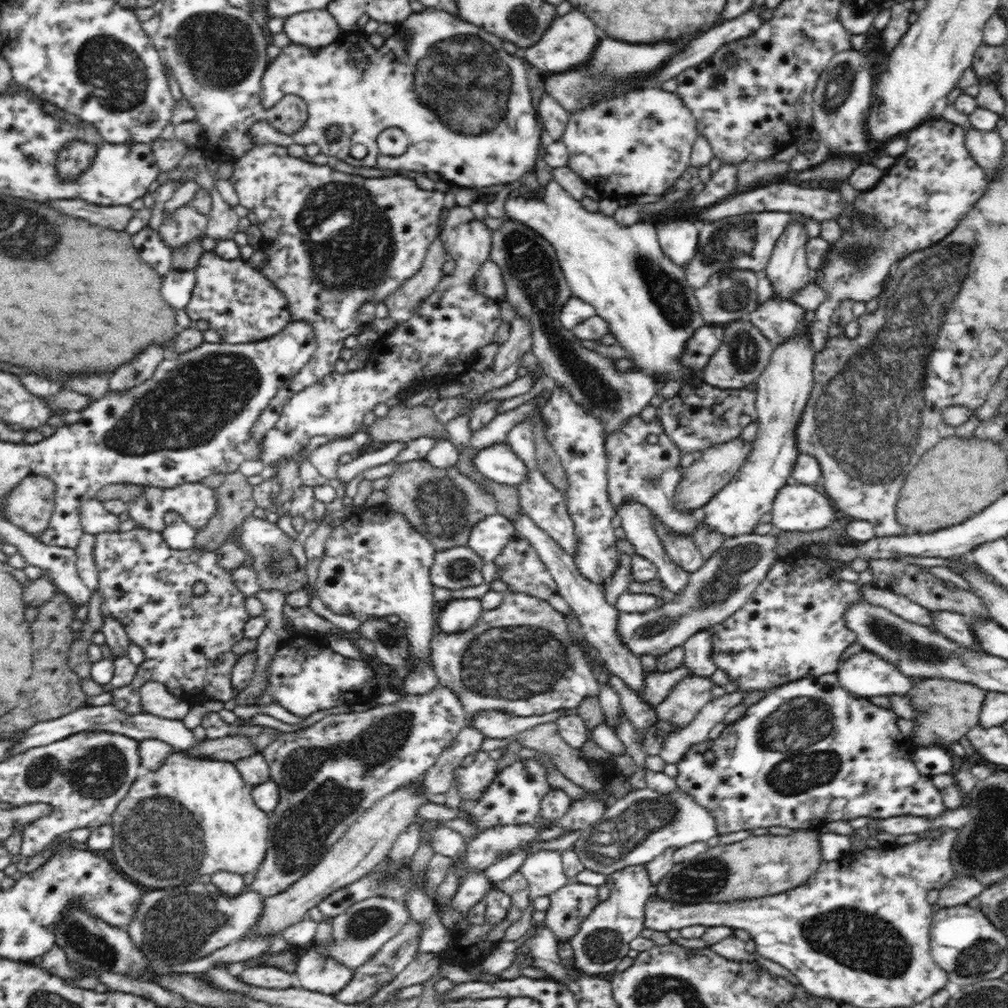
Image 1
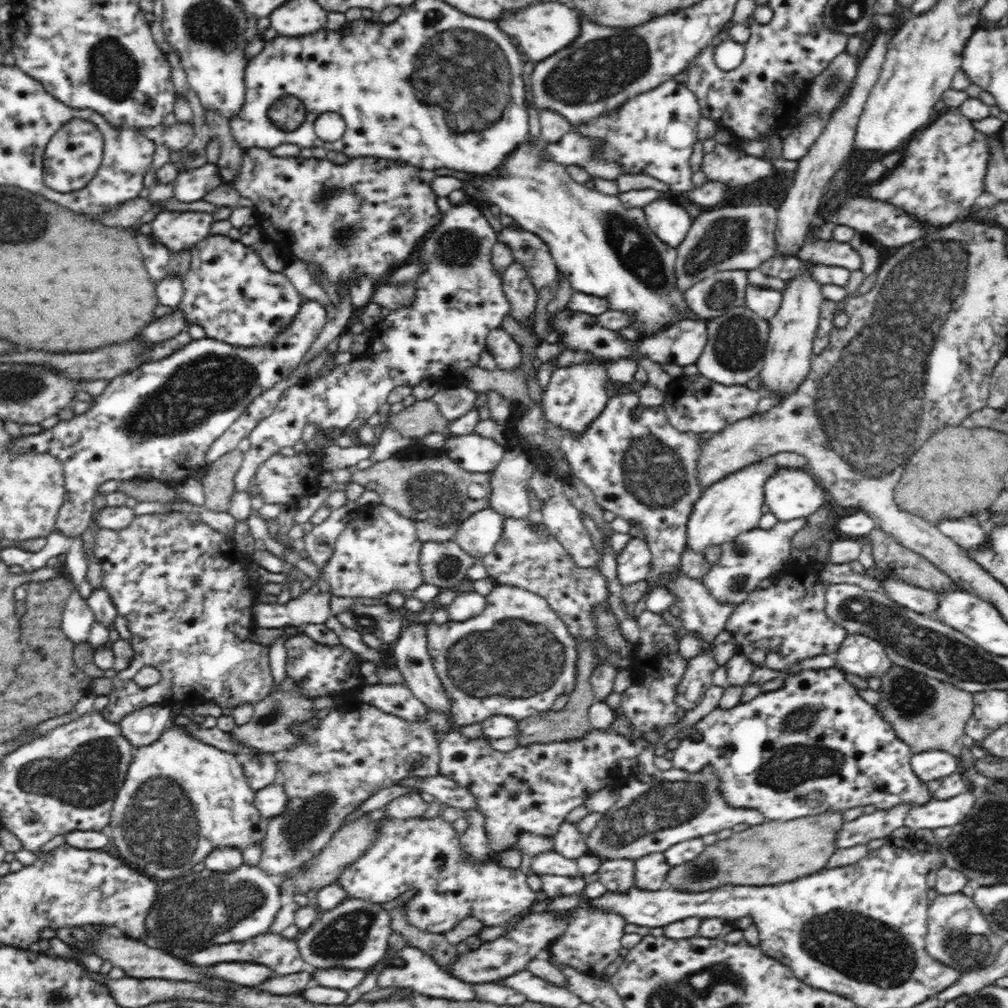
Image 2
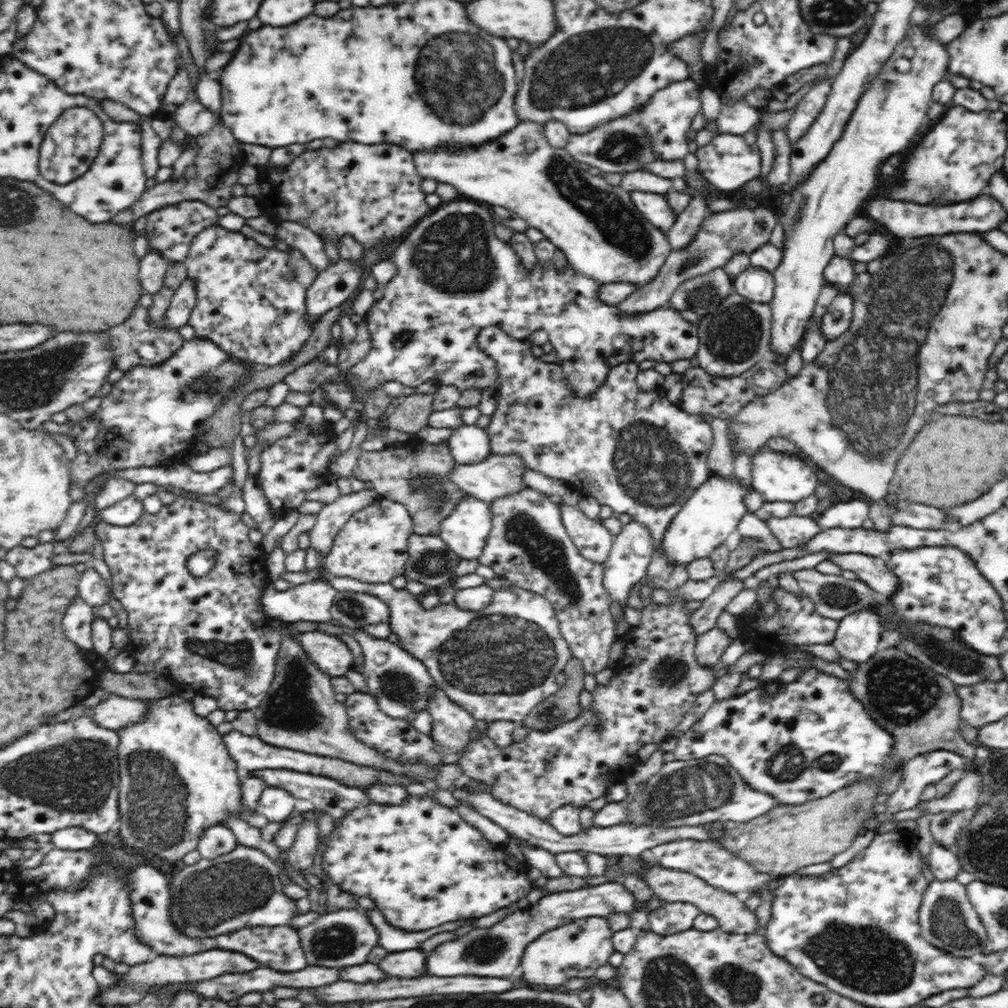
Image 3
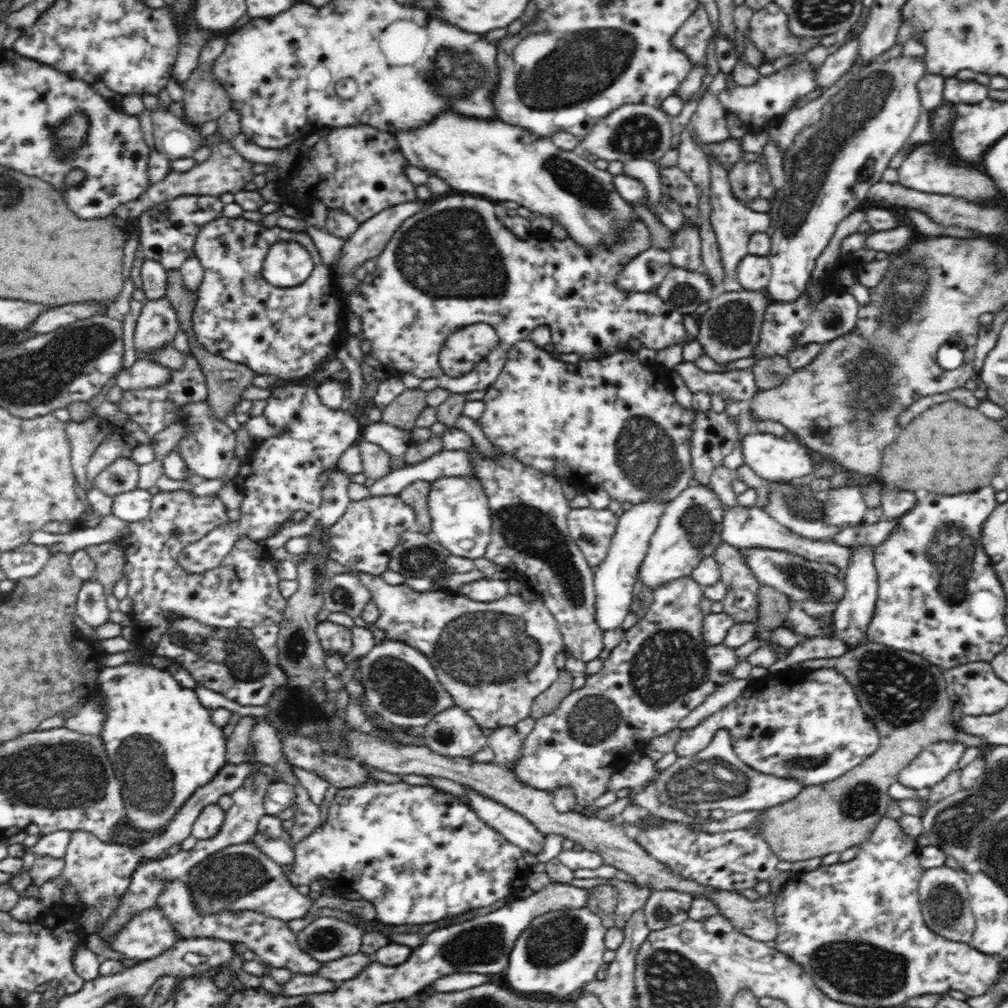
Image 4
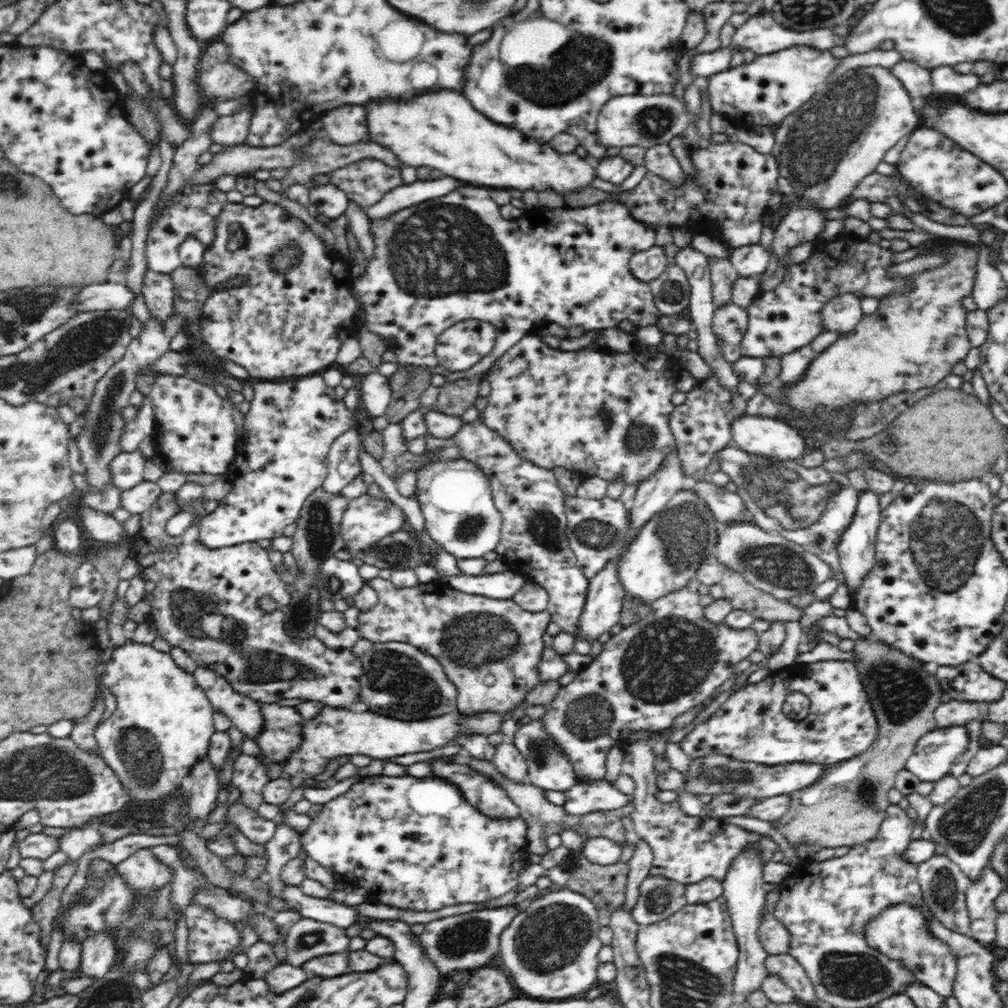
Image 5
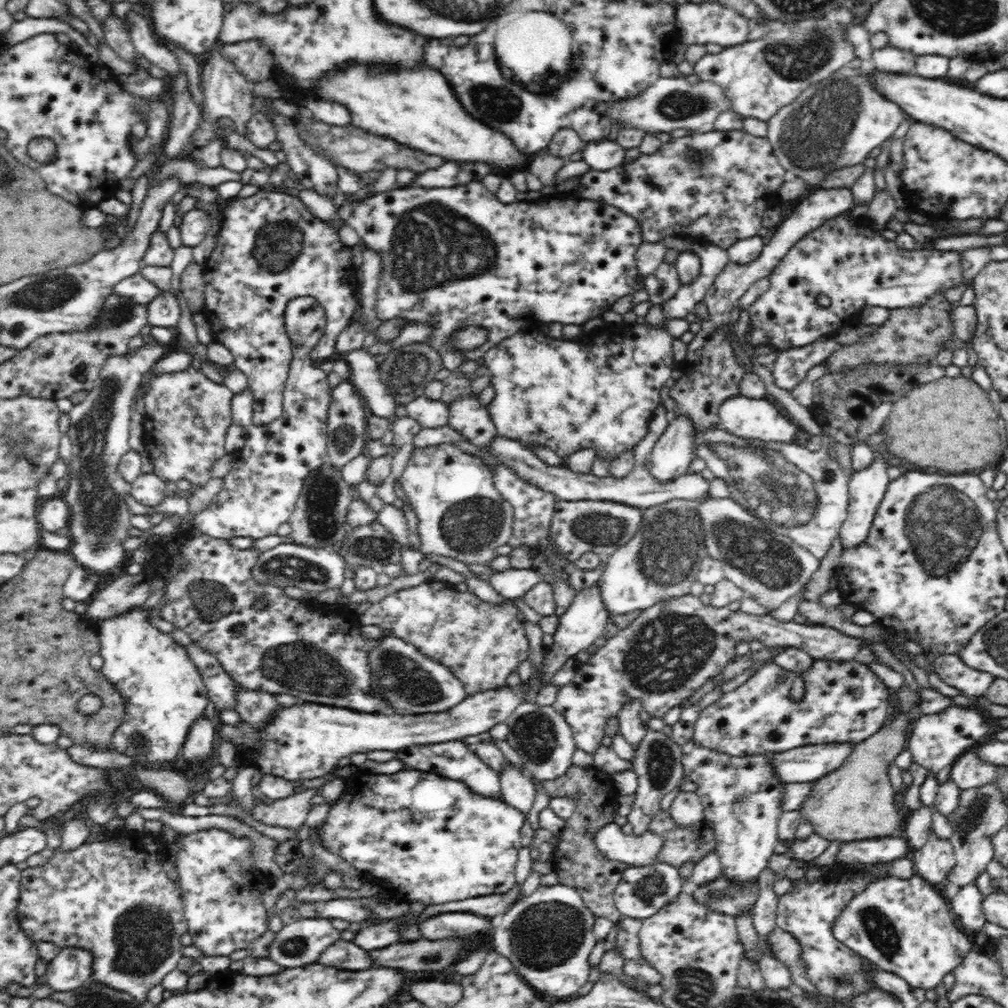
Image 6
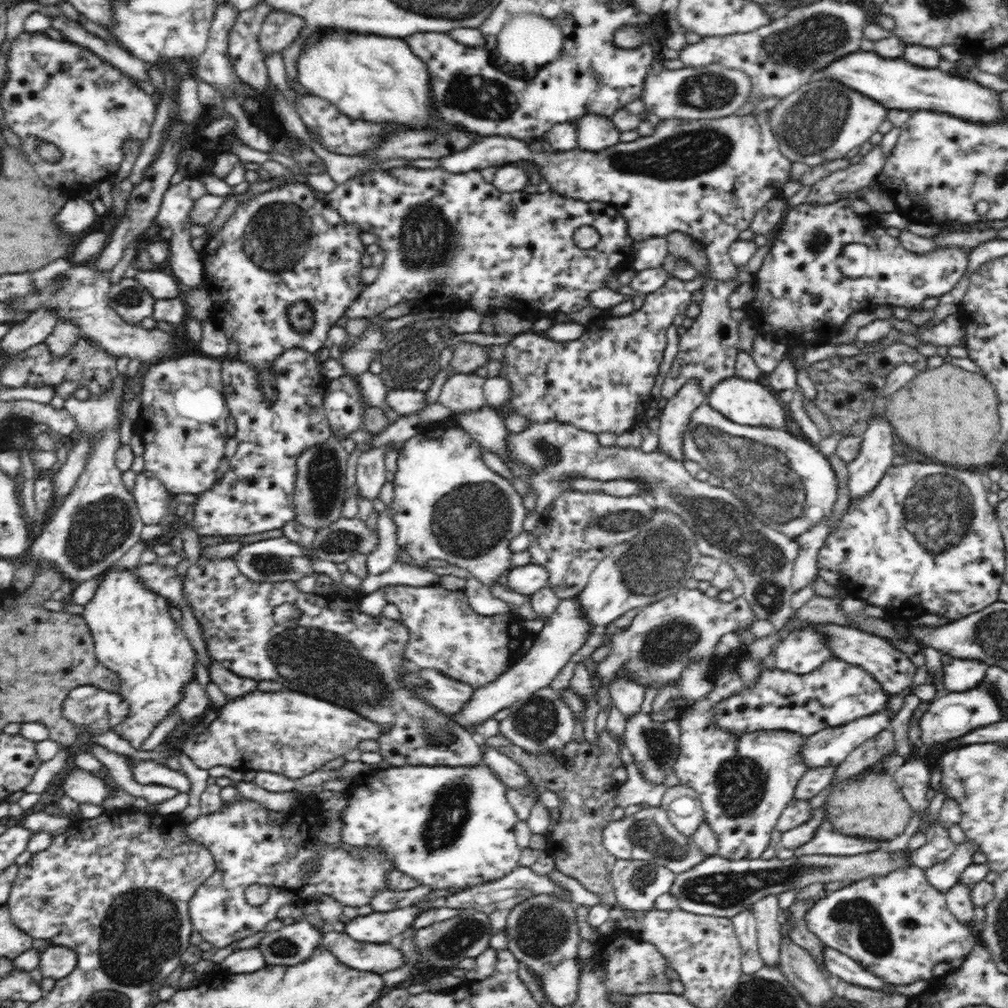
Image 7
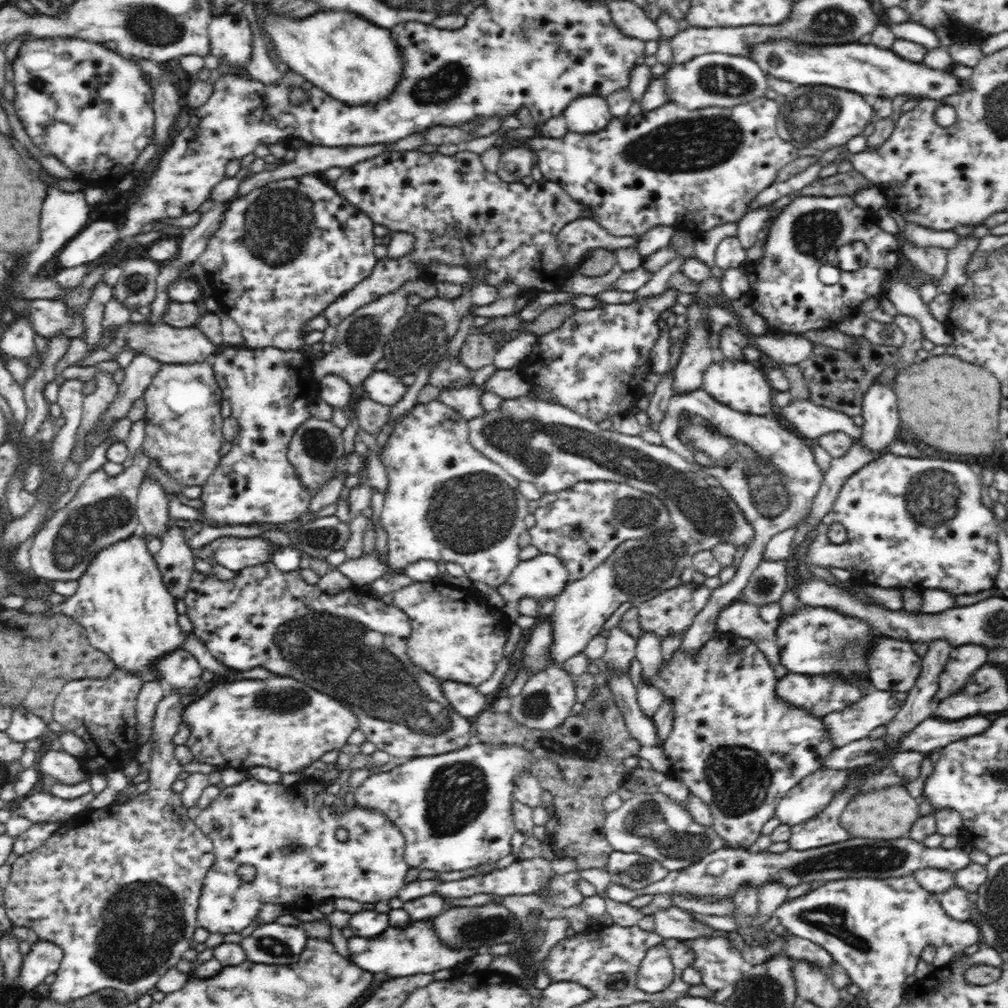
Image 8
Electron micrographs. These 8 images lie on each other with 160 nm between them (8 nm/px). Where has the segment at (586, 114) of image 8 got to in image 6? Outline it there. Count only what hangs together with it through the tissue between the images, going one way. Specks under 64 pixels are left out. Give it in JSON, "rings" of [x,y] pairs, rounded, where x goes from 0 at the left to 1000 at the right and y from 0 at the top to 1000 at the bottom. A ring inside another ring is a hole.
{"rings":[[[593,139],[579,143],[578,158],[589,169],[607,169],[619,161],[620,148],[611,139]]]}

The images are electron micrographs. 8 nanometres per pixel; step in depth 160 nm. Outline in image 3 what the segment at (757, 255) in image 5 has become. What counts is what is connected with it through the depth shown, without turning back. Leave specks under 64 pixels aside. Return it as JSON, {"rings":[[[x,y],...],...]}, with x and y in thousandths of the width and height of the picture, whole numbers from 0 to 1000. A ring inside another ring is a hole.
{"rings":[[[744,264],[728,276],[728,288],[746,300],[763,302],[768,290],[766,271],[757,266]]]}

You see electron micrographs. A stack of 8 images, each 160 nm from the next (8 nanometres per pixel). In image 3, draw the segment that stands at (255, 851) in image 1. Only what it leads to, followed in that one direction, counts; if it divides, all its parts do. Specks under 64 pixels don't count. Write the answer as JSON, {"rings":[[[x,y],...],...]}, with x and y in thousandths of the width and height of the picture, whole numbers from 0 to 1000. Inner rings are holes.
{"rings":[[[172,688],[165,692],[147,695],[145,710],[117,724],[117,766],[118,766],[118,829],[126,843],[142,847],[145,855],[167,855],[171,859],[196,841],[196,833],[204,821],[222,817],[228,808],[234,808],[252,821],[262,821],[267,813],[253,804],[241,802],[239,773],[235,756],[228,750],[220,729],[214,725],[204,711],[192,707],[189,695],[178,693]]]}

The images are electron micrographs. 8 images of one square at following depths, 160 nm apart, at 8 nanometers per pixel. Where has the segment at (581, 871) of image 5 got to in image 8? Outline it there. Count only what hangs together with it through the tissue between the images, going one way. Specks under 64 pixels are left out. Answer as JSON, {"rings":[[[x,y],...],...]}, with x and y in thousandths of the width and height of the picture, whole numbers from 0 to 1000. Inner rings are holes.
{"rings":[[[599,680],[597,682],[591,682],[589,687],[587,687],[587,690],[585,690],[585,694],[581,694],[578,697],[578,703],[572,709],[564,710],[558,716],[558,720],[554,720],[554,722],[548,722],[548,724],[528,724],[527,722],[522,722],[513,716],[507,714],[505,706],[503,707],[492,707],[489,705],[488,701],[483,701],[476,708],[474,708],[471,712],[467,713],[470,716],[469,724],[472,724],[472,728],[468,728],[474,736],[482,736],[487,738],[507,738],[508,740],[517,740],[520,744],[523,744],[525,748],[527,748],[527,757],[525,758],[525,767],[528,770],[531,770],[536,777],[536,780],[540,785],[544,785],[548,787],[549,790],[549,800],[551,804],[551,808],[554,811],[553,819],[551,821],[551,826],[548,830],[548,841],[550,843],[551,851],[561,851],[570,854],[570,863],[583,863],[583,861],[597,861],[601,862],[601,857],[603,857],[603,849],[605,845],[608,844],[608,841],[605,839],[603,832],[600,828],[600,818],[602,813],[602,806],[599,804],[597,800],[597,796],[599,796],[599,792],[601,790],[605,790],[607,786],[611,786],[616,780],[618,780],[618,775],[620,774],[620,764],[621,760],[618,759],[618,754],[627,750],[631,750],[635,739],[632,734],[629,734],[626,728],[623,728],[617,707],[609,694],[608,687],[605,686],[603,680]]]}

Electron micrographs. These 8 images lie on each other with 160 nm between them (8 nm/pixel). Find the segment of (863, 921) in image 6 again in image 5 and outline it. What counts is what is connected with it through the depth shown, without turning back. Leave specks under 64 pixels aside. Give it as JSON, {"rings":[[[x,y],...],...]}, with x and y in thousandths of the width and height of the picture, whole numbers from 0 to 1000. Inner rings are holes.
{"rings":[[[896,896],[875,903],[876,905],[858,920],[859,936],[864,940],[879,946],[880,950],[891,952],[899,961],[903,961],[913,976],[923,979],[937,990],[944,988],[950,951],[944,947],[942,939],[937,934],[929,932],[923,926],[921,915],[924,914],[924,909],[917,908],[919,899],[916,897],[915,900],[903,900]]]}

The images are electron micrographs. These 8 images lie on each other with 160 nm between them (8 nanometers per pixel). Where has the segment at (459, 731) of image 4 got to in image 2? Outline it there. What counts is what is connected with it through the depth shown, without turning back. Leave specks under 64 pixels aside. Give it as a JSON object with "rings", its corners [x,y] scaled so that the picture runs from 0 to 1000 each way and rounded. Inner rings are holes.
{"rings":[[[408,616],[407,619],[404,618],[393,637],[391,637],[389,647],[391,653],[393,653],[394,662],[401,673],[401,680],[410,687],[410,689],[417,696],[420,696],[425,703],[446,705],[447,694],[441,688],[440,682],[438,682],[438,677],[434,671],[429,652],[427,652],[425,647],[425,626],[423,626],[423,620],[411,616]]]}

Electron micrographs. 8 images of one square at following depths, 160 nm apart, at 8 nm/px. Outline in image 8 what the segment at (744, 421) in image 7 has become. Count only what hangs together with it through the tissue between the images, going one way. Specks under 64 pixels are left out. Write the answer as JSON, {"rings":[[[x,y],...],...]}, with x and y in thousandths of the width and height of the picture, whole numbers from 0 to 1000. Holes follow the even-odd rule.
{"rings":[[[722,357],[708,359],[700,366],[696,385],[718,402],[730,409],[750,413],[771,413],[771,405],[767,397],[766,384],[762,376],[758,374],[756,367],[750,365],[742,358]]]}

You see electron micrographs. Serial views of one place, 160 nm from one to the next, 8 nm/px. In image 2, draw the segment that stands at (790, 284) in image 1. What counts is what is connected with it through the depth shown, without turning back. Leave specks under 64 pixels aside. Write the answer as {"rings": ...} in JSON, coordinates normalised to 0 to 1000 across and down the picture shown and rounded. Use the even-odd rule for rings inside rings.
{"rings":[[[887,29],[879,34],[874,31],[867,39],[859,57],[852,62],[851,73],[849,73],[841,93],[835,97],[833,105],[825,111],[825,115],[821,117],[821,121],[817,125],[817,131],[802,147],[800,155],[796,155],[792,159],[786,183],[781,188],[778,200],[772,206],[769,239],[771,252],[774,254],[790,254],[790,250],[796,246],[798,240],[801,240],[800,232],[802,232],[804,220],[809,218],[808,213],[811,212],[814,204],[815,194],[821,190],[821,181],[825,179],[827,171],[830,171],[831,167],[839,160],[839,155],[845,151],[853,114],[857,109],[863,89],[873,75],[875,63],[879,60],[880,46],[887,32]]]}

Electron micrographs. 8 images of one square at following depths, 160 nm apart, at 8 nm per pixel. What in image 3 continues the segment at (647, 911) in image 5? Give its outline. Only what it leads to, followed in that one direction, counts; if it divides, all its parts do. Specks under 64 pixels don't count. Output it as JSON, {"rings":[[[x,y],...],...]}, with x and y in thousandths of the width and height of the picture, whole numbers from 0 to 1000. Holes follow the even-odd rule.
{"rings":[[[662,896],[657,902],[645,905],[644,923],[657,929],[674,927],[687,922],[694,907],[693,902],[685,896]]]}

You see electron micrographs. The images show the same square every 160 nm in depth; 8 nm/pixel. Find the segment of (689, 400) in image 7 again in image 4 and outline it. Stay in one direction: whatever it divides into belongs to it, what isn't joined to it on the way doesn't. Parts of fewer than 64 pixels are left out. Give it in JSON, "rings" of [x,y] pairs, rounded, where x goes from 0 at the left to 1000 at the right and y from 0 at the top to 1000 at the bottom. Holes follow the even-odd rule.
{"rings":[[[635,498],[619,507],[612,516],[612,523],[603,550],[591,563],[589,567],[589,585],[591,588],[591,618],[598,626],[609,625],[616,621],[621,610],[626,607],[625,599],[629,591],[627,583],[633,572],[637,556],[643,549],[645,536],[653,524],[656,510],[659,508],[658,498]]]}

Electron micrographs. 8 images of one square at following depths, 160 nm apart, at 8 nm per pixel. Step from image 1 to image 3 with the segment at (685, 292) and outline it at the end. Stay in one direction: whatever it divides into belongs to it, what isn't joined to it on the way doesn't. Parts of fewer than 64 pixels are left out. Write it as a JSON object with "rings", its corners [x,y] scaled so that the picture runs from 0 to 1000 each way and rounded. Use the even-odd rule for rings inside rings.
{"rings":[[[517,120],[514,125],[510,125],[506,131],[502,131],[500,135],[494,135],[492,139],[488,141],[482,141],[478,145],[470,145],[470,147],[462,147],[462,149],[456,149],[456,151],[442,151],[442,149],[413,149],[409,151],[409,156],[411,156],[411,163],[415,173],[419,177],[427,177],[434,179],[436,182],[447,183],[454,188],[456,192],[460,192],[462,196],[470,196],[470,200],[484,200],[488,204],[496,204],[504,207],[506,211],[513,212],[514,215],[522,218],[522,222],[526,226],[531,226],[535,228],[542,237],[546,238],[550,242],[551,246],[555,246],[560,250],[563,256],[563,264],[567,268],[570,268],[573,272],[578,272],[587,278],[590,278],[593,282],[607,282],[607,280],[627,280],[634,287],[643,282],[645,278],[649,278],[649,274],[653,274],[655,266],[659,264],[661,256],[668,249],[663,240],[663,235],[661,232],[651,226],[639,213],[637,210],[631,206],[628,198],[625,196],[625,191],[621,190],[616,184],[608,185],[603,183],[603,181],[595,174],[587,174],[583,169],[577,167],[577,163],[572,159],[569,159],[565,155],[561,147],[549,146],[542,137],[539,130],[538,123],[534,123],[528,120]]]}

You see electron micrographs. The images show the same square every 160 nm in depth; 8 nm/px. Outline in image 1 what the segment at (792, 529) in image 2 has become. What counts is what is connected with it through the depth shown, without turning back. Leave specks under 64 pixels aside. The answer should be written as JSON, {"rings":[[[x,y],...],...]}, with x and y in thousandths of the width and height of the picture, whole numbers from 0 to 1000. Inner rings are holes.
{"rings":[[[768,528],[754,532],[738,530],[730,533],[720,533],[715,544],[697,561],[684,568],[683,579],[670,589],[670,592],[641,607],[617,607],[614,609],[612,628],[629,651],[657,651],[679,637],[694,625],[710,622],[716,619],[722,611],[734,605],[743,591],[760,573],[764,563],[772,556],[770,551],[772,535]]]}

